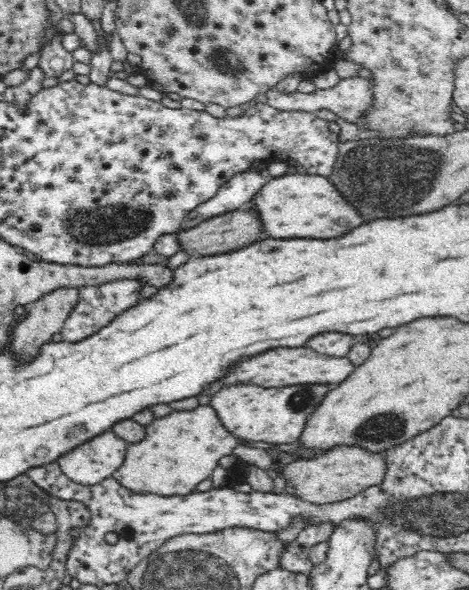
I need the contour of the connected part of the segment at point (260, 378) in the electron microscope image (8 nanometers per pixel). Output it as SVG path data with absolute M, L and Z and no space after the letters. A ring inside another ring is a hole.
M307 346L271 349L267 350L265 354L256 354L256 356L251 356L251 358L243 358L241 362L237 362L237 366L233 364L233 368L227 372L225 378L211 382L196 397L200 405L209 405L215 393L218 393L222 388L238 385L239 383L262 386L266 389L305 385L313 382L332 386L342 383L353 372L353 364L347 358L331 358L327 354L317 354L315 350L311 350Z

